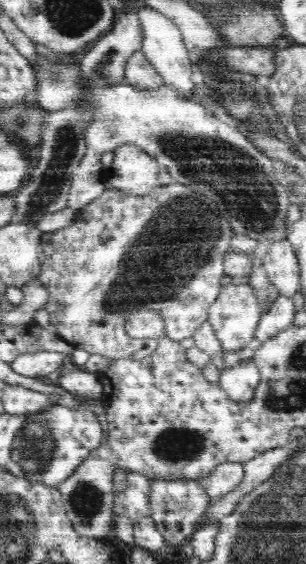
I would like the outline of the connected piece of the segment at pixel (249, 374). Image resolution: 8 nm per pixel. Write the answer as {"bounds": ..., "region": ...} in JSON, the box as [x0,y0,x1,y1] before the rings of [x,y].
{"bounds":[217,360,260,406],"region":[[[252,360],[241,361],[236,367],[221,371],[220,381],[217,385],[224,392],[226,401],[235,406],[253,400],[260,380],[260,371],[257,365]]]}

